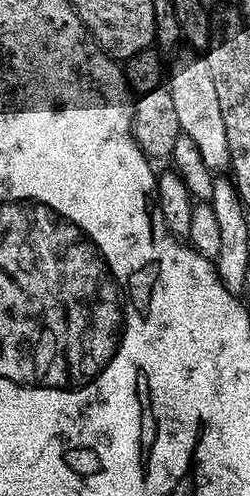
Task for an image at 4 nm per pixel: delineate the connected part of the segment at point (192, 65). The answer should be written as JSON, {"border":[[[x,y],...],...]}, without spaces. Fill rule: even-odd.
{"border":[[[186,52],[175,63],[170,63],[169,77],[165,85],[169,96],[173,96],[173,105],[177,111],[177,124],[182,134],[189,136],[201,152],[201,160],[212,172],[223,172],[230,167],[229,136],[225,136],[225,116],[221,116],[221,100],[217,100],[217,91],[213,76],[209,76],[209,64],[206,57],[195,52]]]}

